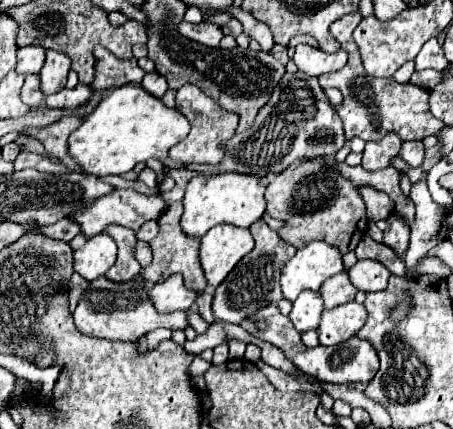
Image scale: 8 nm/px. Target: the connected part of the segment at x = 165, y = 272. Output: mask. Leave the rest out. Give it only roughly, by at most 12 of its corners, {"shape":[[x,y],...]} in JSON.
{"shape":[[171,202],[151,240],[147,284],[179,272],[185,286],[207,286],[199,238],[181,230],[183,202]]}

